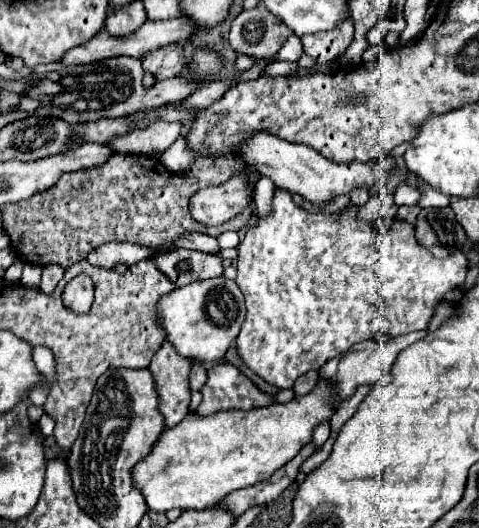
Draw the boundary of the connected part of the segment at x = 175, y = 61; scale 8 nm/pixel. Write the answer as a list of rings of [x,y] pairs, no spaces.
[[[179,43],[163,45],[163,47],[147,51],[143,55],[143,69],[153,73],[157,79],[175,77],[183,69],[183,65],[185,65],[183,45],[179,45]]]

